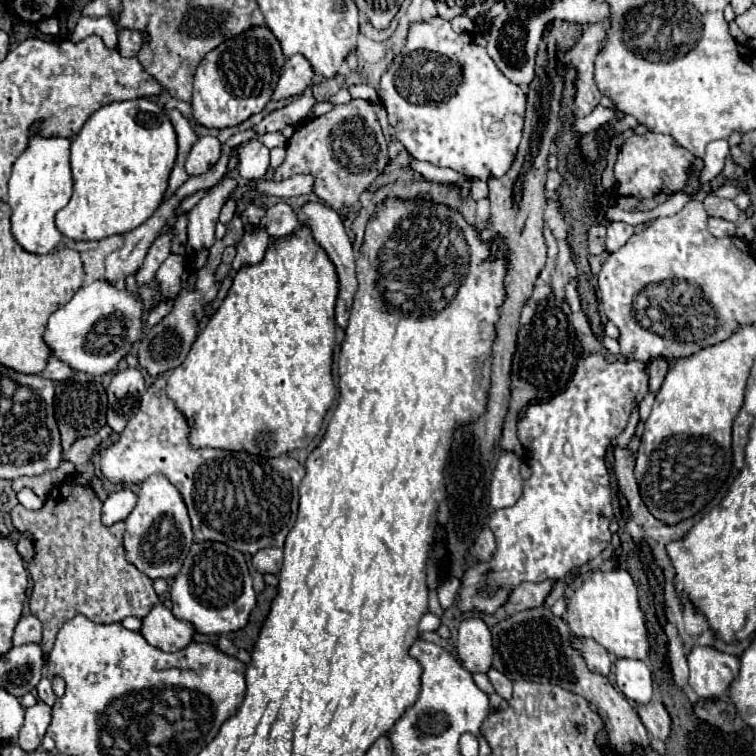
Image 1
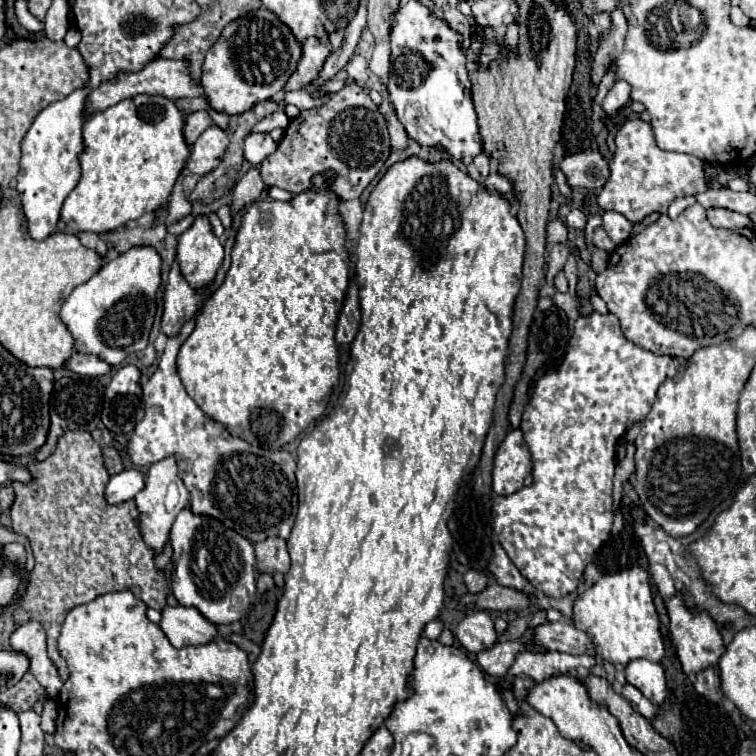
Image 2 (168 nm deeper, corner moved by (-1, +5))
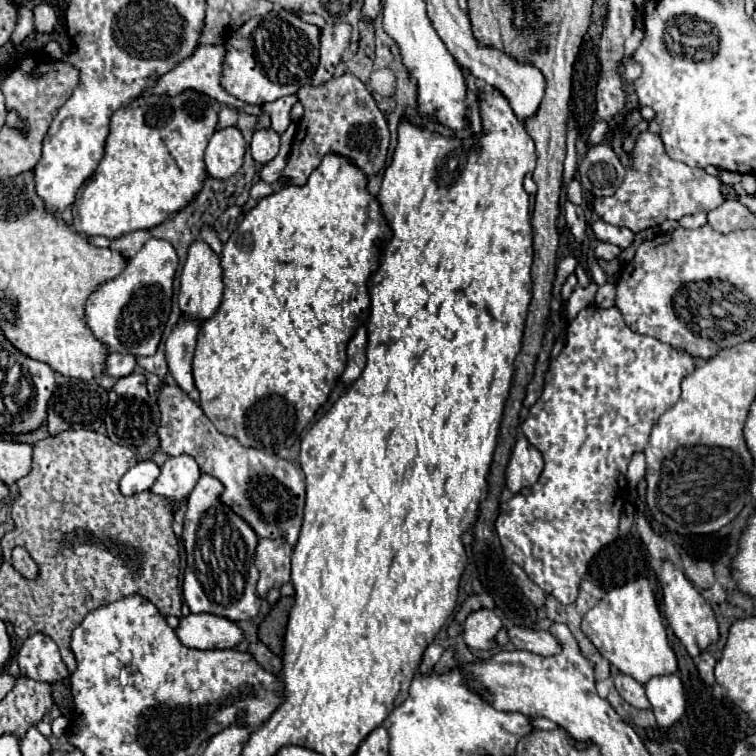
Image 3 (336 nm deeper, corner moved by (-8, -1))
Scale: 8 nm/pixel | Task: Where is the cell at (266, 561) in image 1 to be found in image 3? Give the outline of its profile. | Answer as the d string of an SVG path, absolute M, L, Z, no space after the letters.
M284 537L278 539L258 539L256 547L256 567L260 571L258 595L266 597L272 587L282 587L290 581L290 555L292 547Z

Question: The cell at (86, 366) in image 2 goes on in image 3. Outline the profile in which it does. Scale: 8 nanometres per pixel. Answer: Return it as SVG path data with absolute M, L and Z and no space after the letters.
M112 351L108 355L106 373L112 377L126 377L134 371L134 367L136 367L136 357L128 357L128 355L122 355L116 351Z

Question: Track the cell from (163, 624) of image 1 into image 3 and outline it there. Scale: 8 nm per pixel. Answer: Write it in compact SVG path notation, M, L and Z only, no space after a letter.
M212 613L182 617L176 635L186 647L194 649L232 649L244 637L238 623Z

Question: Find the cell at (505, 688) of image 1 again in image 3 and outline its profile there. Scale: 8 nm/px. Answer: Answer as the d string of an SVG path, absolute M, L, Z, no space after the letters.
M646 577L608 591L602 601L584 615L581 629L620 673L634 677L642 685L652 677L678 671L676 655L668 645L666 629L654 601L654 585Z

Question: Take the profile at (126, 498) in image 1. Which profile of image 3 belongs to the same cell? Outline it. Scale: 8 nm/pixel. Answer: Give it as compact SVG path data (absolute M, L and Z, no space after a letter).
M152 459L140 461L120 479L120 491L124 495L142 493L154 485L158 475L160 475L160 467Z

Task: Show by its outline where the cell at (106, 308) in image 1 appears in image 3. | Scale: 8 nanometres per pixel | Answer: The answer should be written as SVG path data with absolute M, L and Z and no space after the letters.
M148 239L146 245L128 259L126 269L112 281L100 285L86 303L86 317L92 333L104 341L110 351L130 355L154 355L170 315L172 283L178 269L178 255L164 239Z

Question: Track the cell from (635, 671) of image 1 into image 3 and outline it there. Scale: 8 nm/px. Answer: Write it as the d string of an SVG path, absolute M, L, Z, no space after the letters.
M678 675L652 677L646 685L646 697L654 709L660 729L666 733L686 713L686 697Z

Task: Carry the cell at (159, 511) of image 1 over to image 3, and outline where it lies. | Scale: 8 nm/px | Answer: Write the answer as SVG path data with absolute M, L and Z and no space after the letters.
M188 455L168 457L166 463L162 465L160 477L156 479L150 491L180 503L184 497L190 495L198 479L200 479L200 469L194 457L188 457Z

